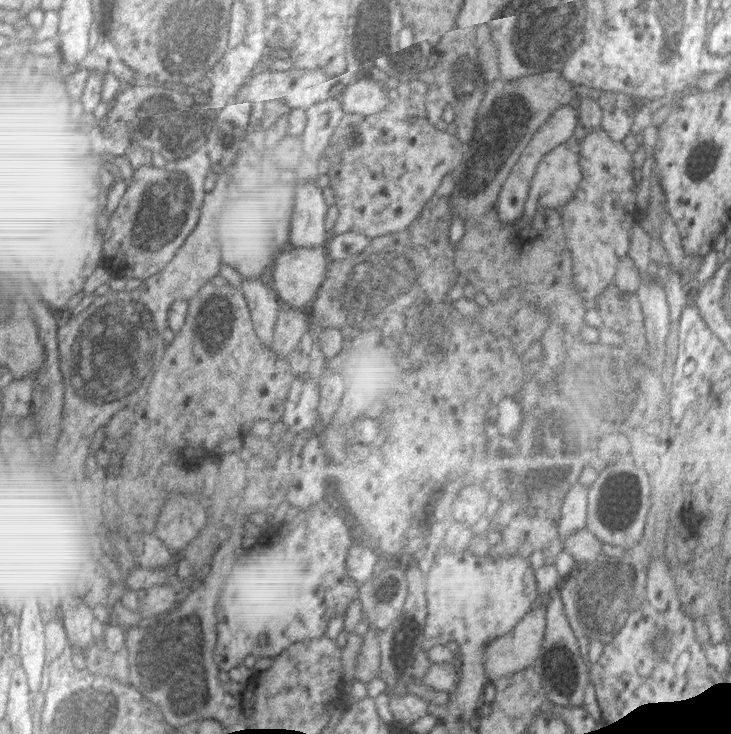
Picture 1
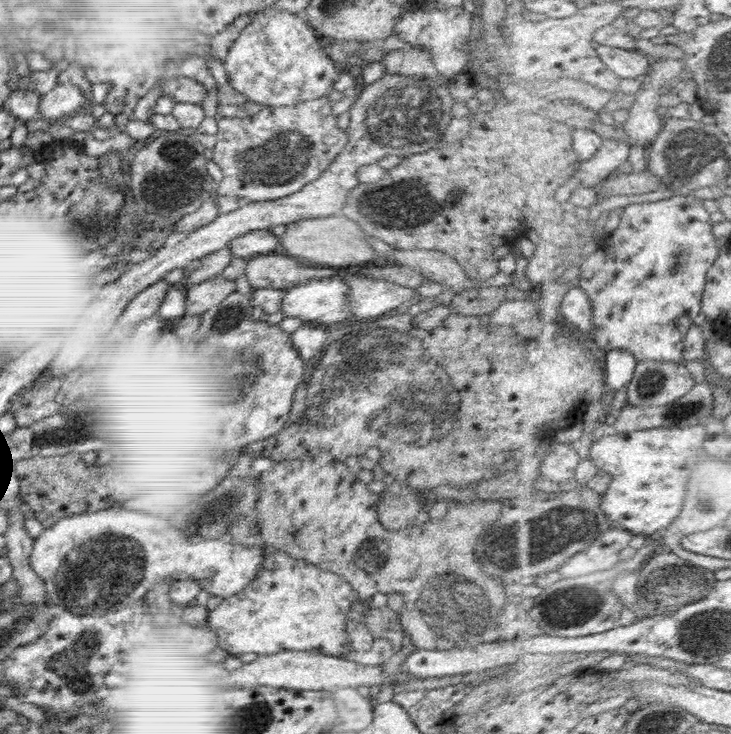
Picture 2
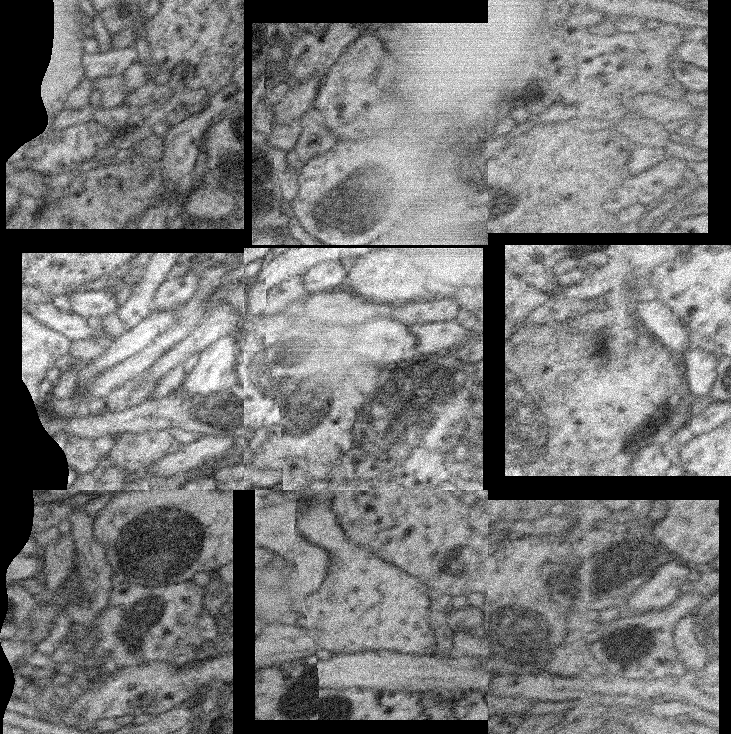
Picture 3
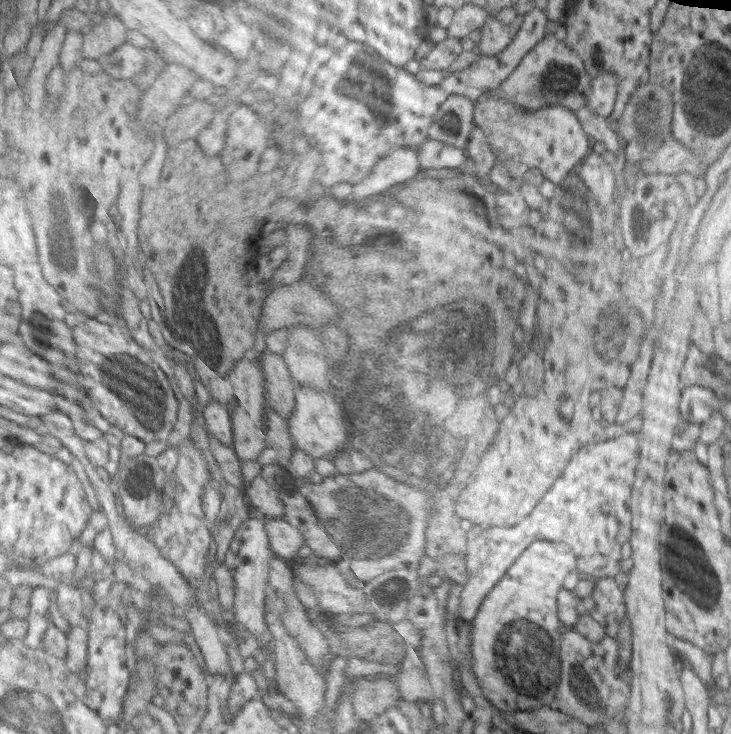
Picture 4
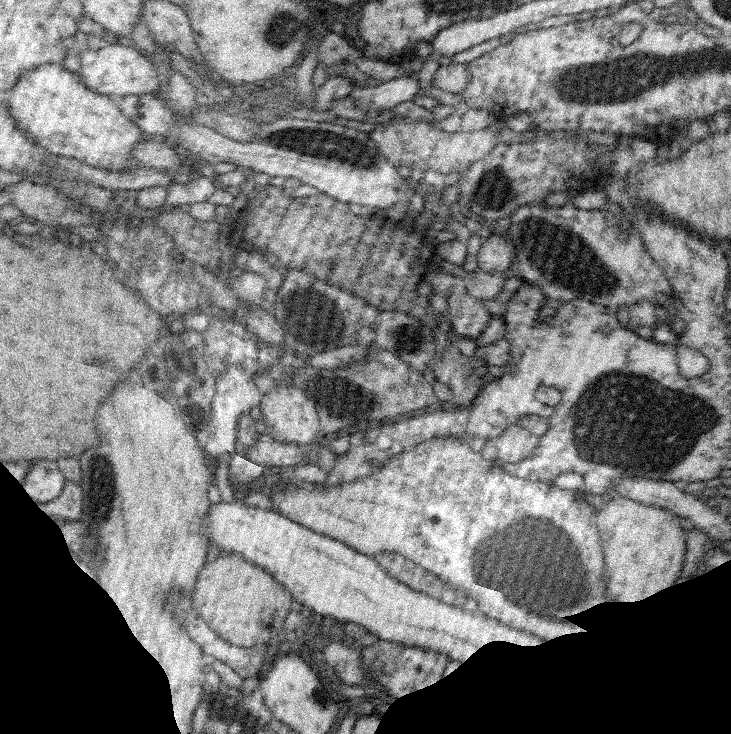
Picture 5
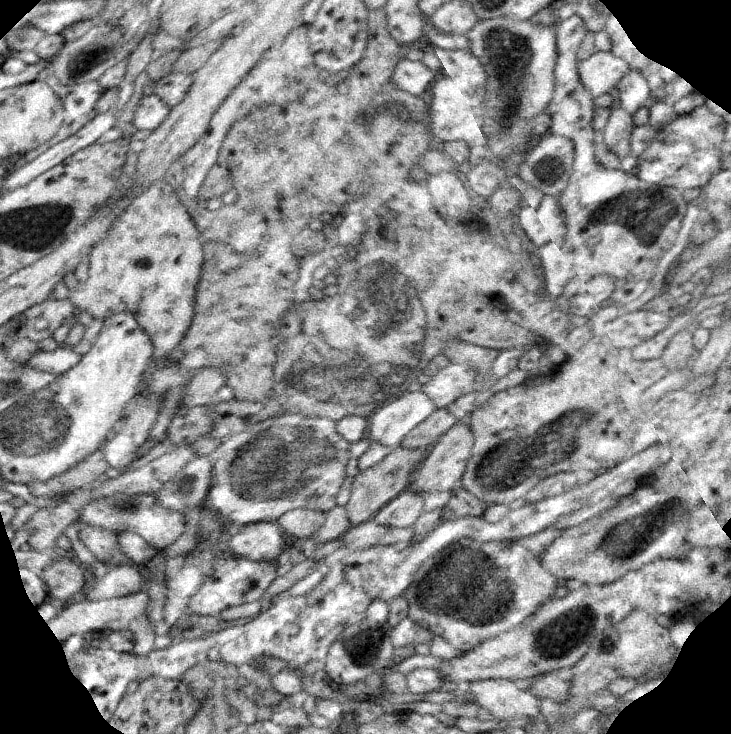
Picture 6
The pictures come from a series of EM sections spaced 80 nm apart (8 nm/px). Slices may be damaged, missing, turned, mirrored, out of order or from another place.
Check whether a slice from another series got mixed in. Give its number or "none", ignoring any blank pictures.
5

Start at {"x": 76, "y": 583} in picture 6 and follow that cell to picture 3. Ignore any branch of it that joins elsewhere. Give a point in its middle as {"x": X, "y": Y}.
{"x": 78, "y": 454}

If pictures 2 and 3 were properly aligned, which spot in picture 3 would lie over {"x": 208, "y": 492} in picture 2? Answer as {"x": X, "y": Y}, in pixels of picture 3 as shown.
{"x": 271, "y": 474}

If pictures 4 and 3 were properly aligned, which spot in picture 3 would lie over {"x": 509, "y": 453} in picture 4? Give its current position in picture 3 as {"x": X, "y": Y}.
{"x": 417, "y": 500}

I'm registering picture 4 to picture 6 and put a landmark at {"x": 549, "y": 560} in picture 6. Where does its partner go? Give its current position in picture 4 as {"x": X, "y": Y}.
{"x": 98, "y": 314}

